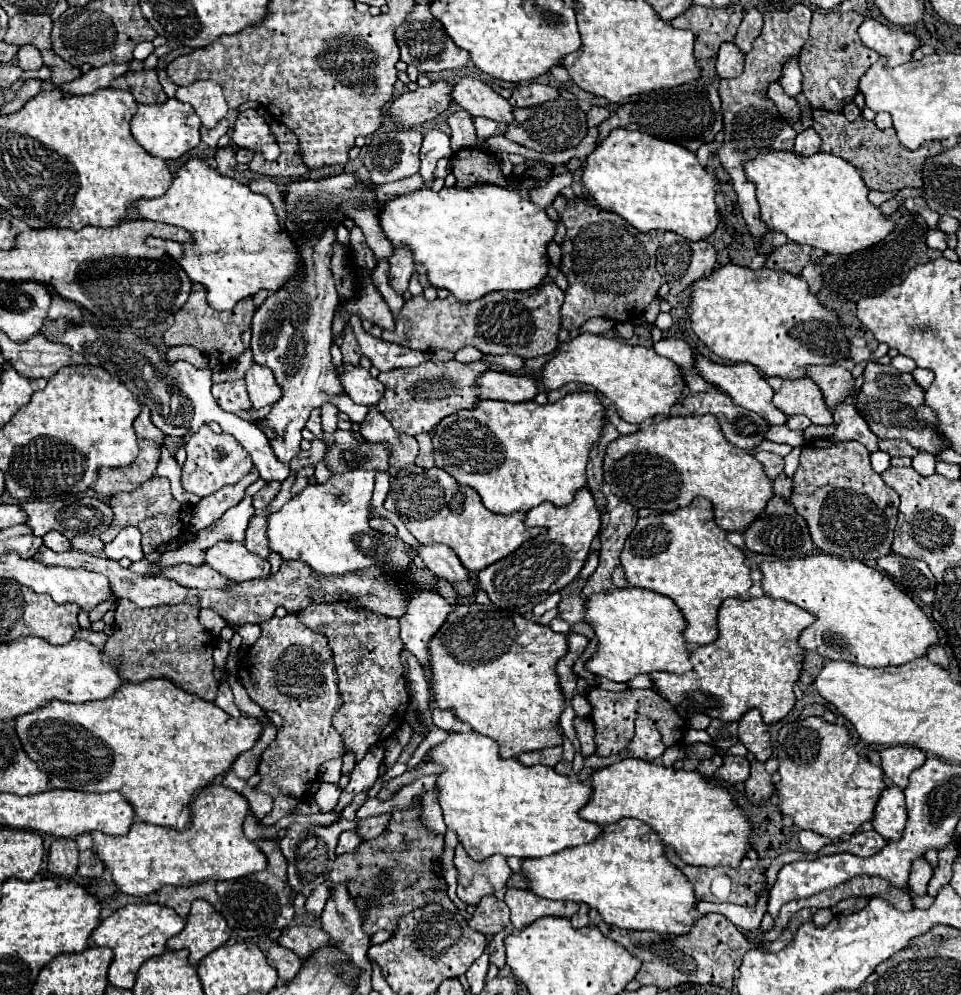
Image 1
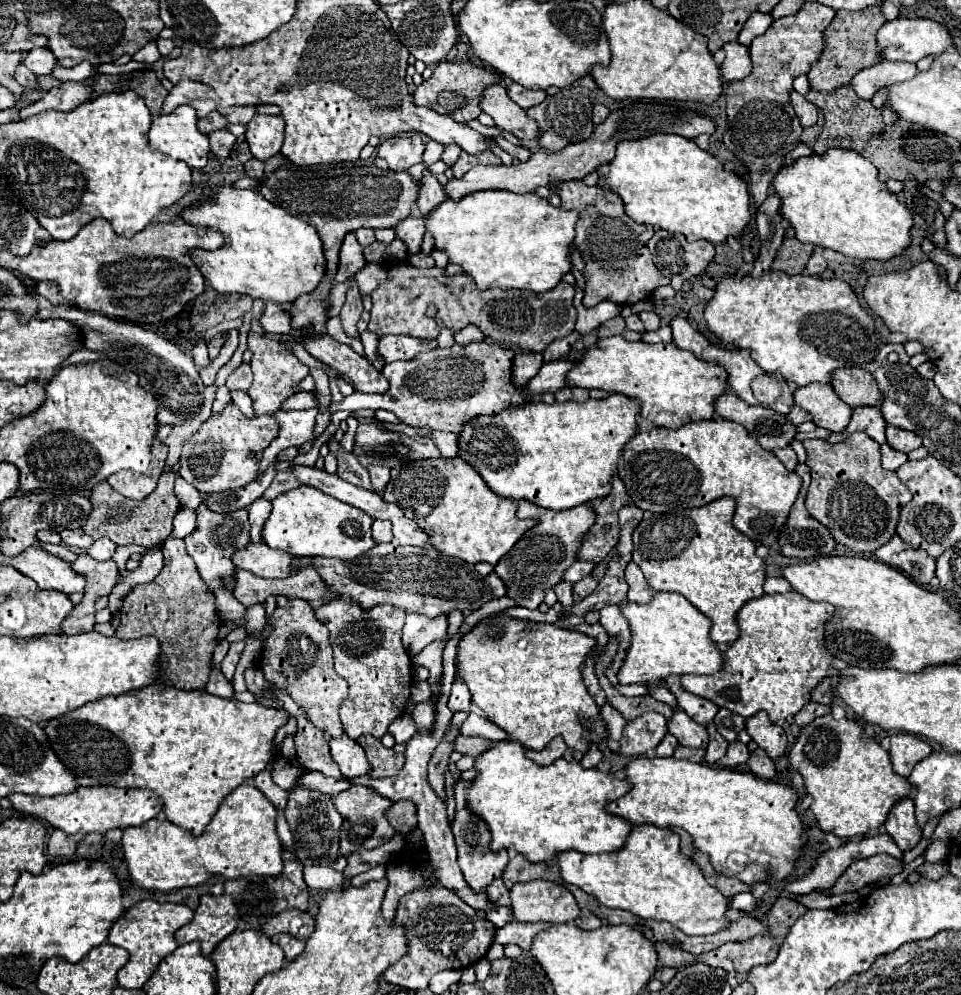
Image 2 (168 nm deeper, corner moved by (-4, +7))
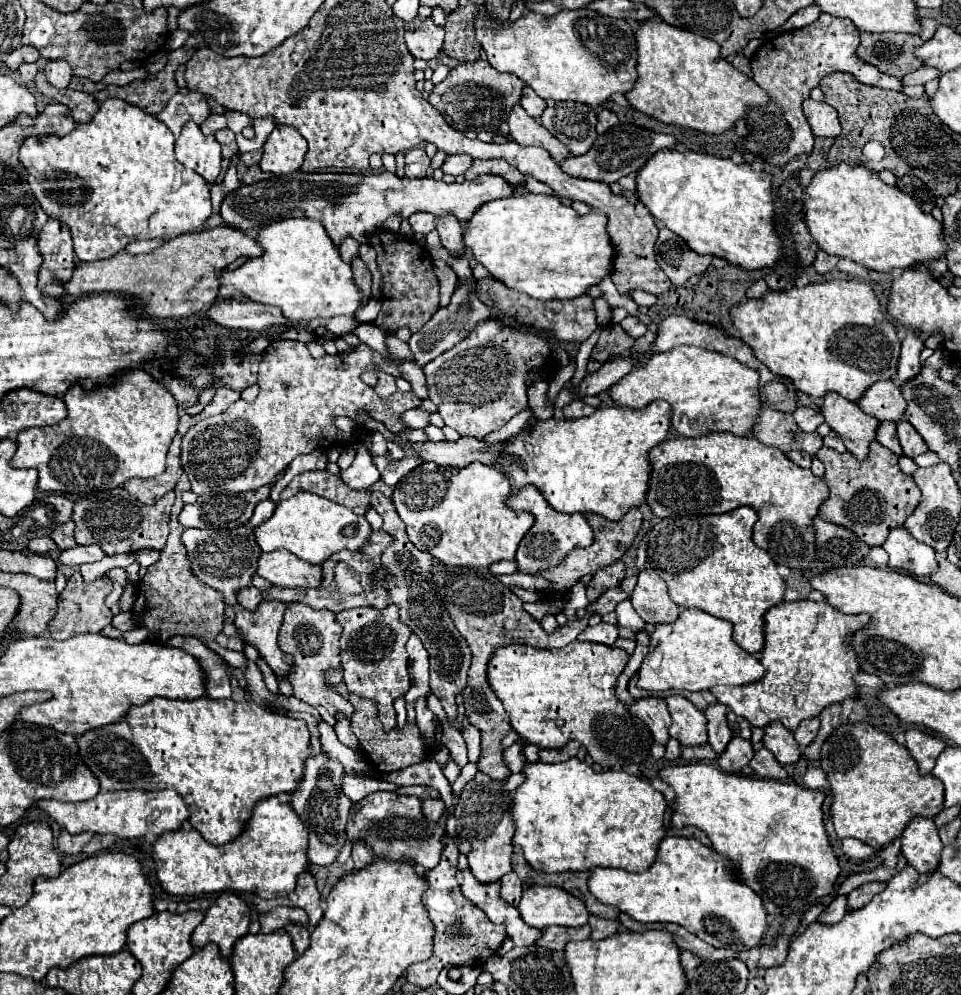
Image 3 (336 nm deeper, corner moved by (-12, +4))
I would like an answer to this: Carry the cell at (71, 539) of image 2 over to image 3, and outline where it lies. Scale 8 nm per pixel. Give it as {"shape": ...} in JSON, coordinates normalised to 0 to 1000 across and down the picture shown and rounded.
{"shape":[[[71,525],[71,527],[62,527],[52,539],[54,539],[54,543],[58,545],[58,549],[60,549],[62,553],[81,549],[79,543],[77,543],[77,527],[75,527],[75,525]]]}

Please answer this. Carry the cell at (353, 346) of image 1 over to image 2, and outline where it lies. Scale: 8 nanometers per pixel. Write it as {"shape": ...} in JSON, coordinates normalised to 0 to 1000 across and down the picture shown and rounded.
{"shape":[[[366,278],[366,286],[364,286],[362,292],[360,292],[360,305],[358,305],[356,315],[354,315],[356,329],[358,329],[358,333],[360,333],[362,337],[366,337],[366,339],[373,339],[373,337],[375,337],[375,335],[370,333],[370,325],[373,325],[377,313],[379,313],[379,309],[377,309],[377,296],[375,296],[375,292],[373,292],[370,280]]]}

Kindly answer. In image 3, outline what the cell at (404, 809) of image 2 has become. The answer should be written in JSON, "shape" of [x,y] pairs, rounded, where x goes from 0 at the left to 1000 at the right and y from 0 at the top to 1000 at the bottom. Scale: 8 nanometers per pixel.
{"shape":[[[439,804],[439,818],[443,820],[443,826],[454,826],[462,816],[460,804]]]}

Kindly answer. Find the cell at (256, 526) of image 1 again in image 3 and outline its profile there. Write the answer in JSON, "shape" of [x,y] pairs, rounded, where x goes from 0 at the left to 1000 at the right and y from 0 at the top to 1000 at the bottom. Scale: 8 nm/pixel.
{"shape":[[[273,503],[268,509],[266,509],[266,513],[264,513],[264,519],[260,521],[260,527],[262,529],[271,529],[271,527],[275,527],[283,517],[285,517],[285,511],[287,511],[287,505],[285,503]]]}

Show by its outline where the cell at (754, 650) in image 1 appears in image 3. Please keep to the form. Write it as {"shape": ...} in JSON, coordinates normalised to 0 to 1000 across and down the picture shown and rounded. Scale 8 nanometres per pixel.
{"shape":[[[812,605],[795,617],[795,651],[791,653],[791,667],[797,671],[797,679],[793,679],[793,683],[787,683],[785,687],[747,689],[739,691],[739,695],[745,699],[749,708],[758,710],[768,720],[774,720],[783,730],[795,732],[797,728],[812,724],[818,732],[826,734],[835,724],[851,720],[855,712],[860,712],[862,708],[876,706],[878,702],[891,695],[887,681],[891,675],[895,675],[895,669],[889,659],[884,639],[901,625],[901,617],[878,617],[860,605]]]}

